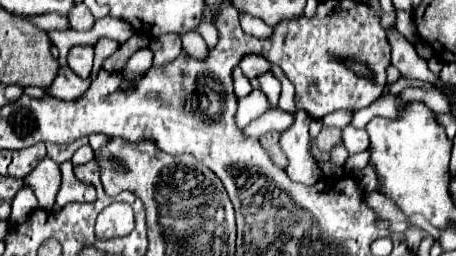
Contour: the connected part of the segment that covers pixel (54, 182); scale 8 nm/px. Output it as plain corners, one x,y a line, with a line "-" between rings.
50,158
40,160
36,164
36,168
28,176
24,176
24,186
32,188
42,210
52,210
56,192
60,188
60,168
58,168
58,164

